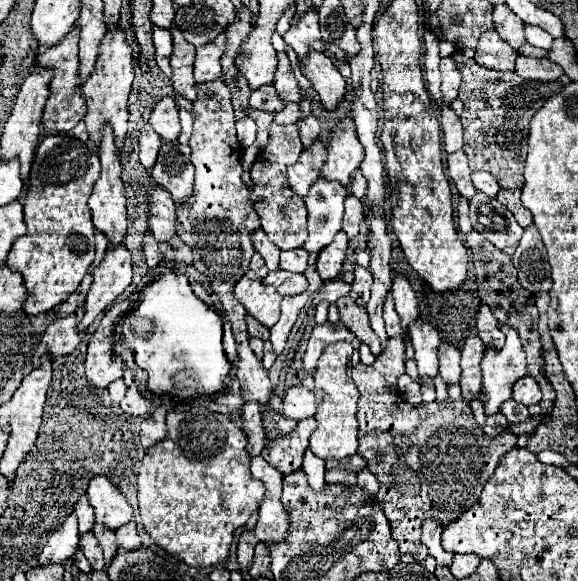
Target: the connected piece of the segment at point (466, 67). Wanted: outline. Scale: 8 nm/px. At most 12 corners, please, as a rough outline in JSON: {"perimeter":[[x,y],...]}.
{"perimeter":[[458,64],[464,152],[522,188],[530,120],[562,84]]}

